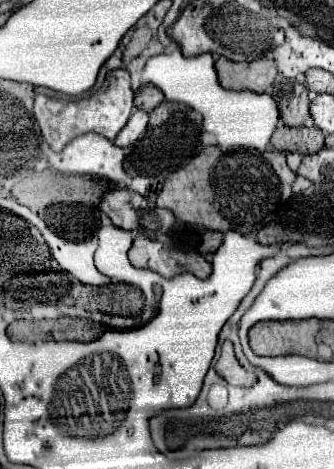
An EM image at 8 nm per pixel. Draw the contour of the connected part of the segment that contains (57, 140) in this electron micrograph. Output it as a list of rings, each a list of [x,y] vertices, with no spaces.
[[[125,69],[109,71],[103,87],[95,95],[79,101],[61,101],[57,105],[57,111],[49,111],[49,99],[45,95],[39,95],[35,99],[35,119],[41,127],[43,139],[53,151],[61,151],[71,139],[89,131],[101,133],[107,139],[115,139],[115,135],[125,127],[131,115],[131,109],[133,109],[133,91]]]

